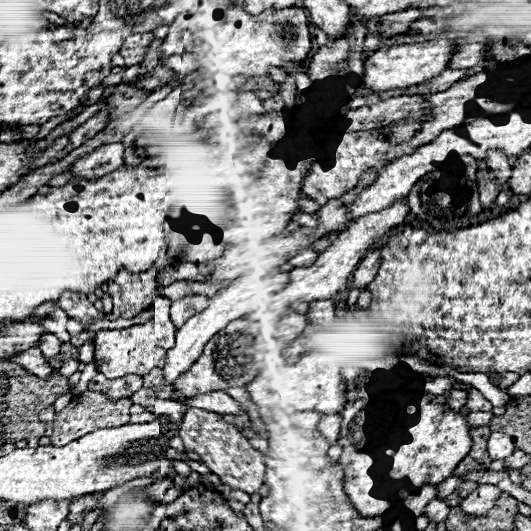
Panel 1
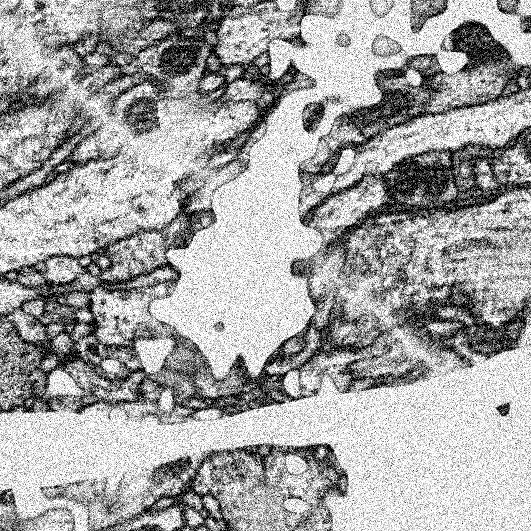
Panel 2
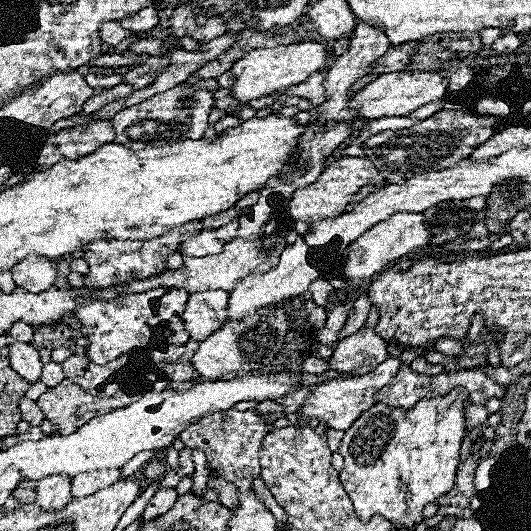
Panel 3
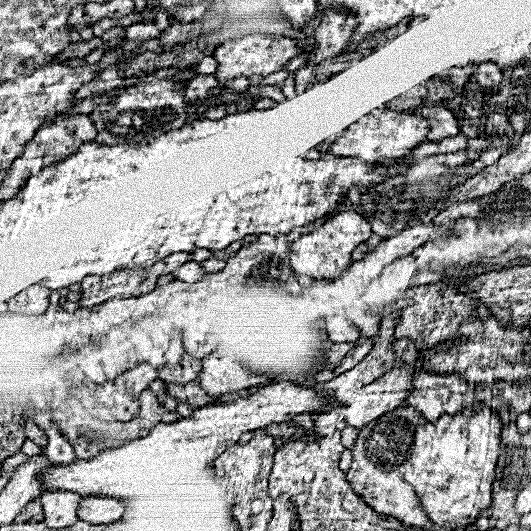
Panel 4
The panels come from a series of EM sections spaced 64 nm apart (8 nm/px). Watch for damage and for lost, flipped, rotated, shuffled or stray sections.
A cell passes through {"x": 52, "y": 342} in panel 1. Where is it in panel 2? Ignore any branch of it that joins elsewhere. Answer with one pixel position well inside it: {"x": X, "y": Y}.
{"x": 35, "y": 308}

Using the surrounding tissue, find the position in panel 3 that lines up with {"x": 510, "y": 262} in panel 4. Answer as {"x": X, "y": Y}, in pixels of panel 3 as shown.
{"x": 499, "y": 253}

